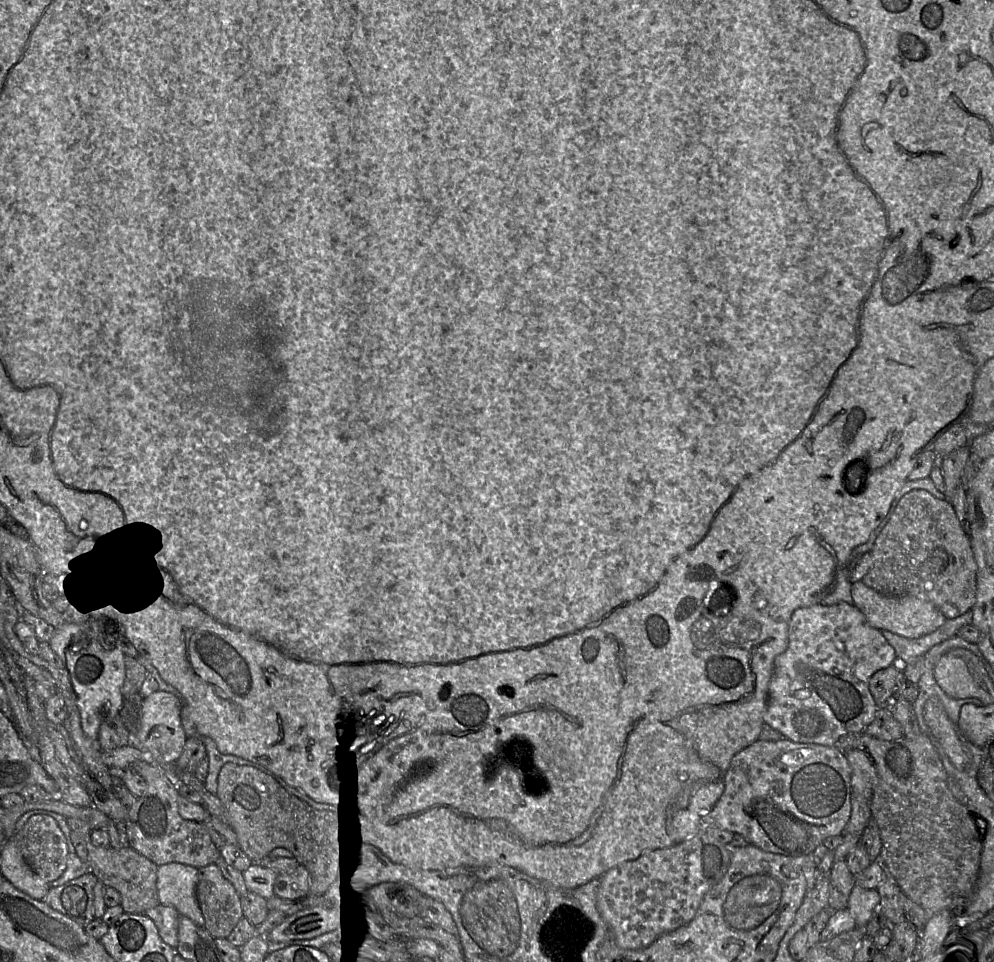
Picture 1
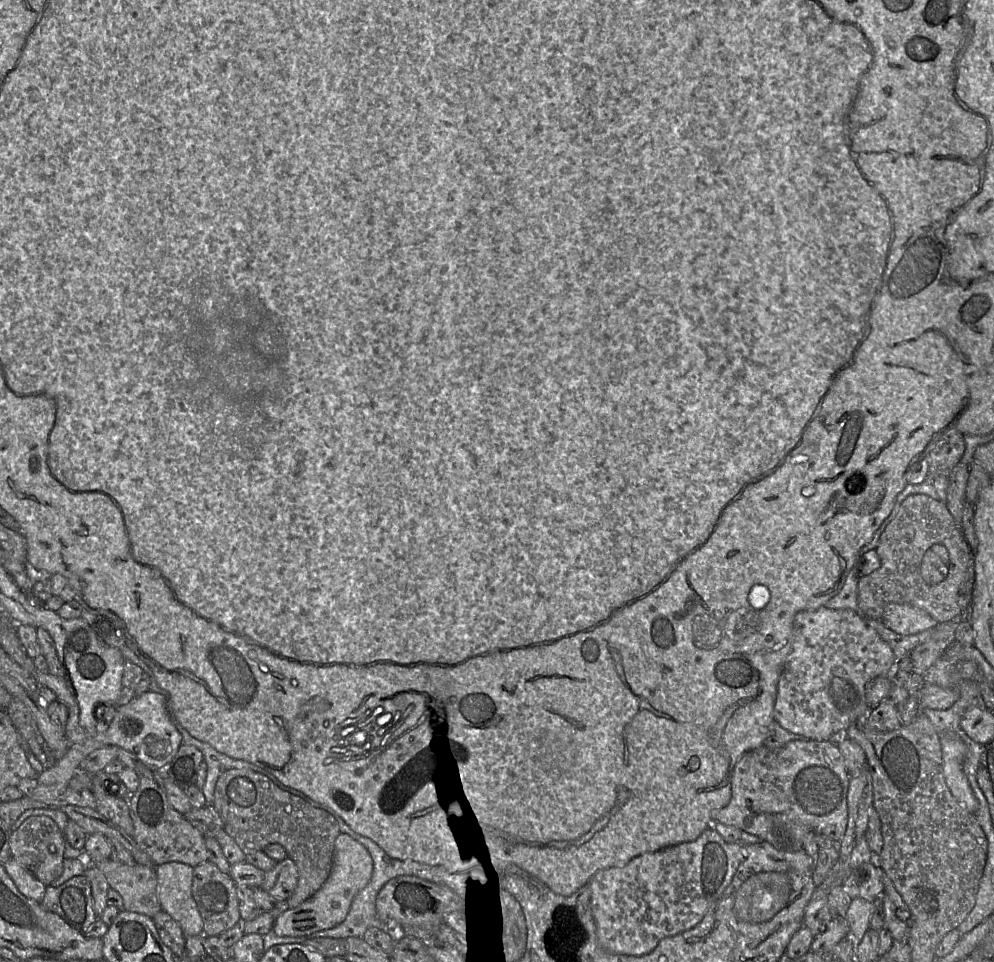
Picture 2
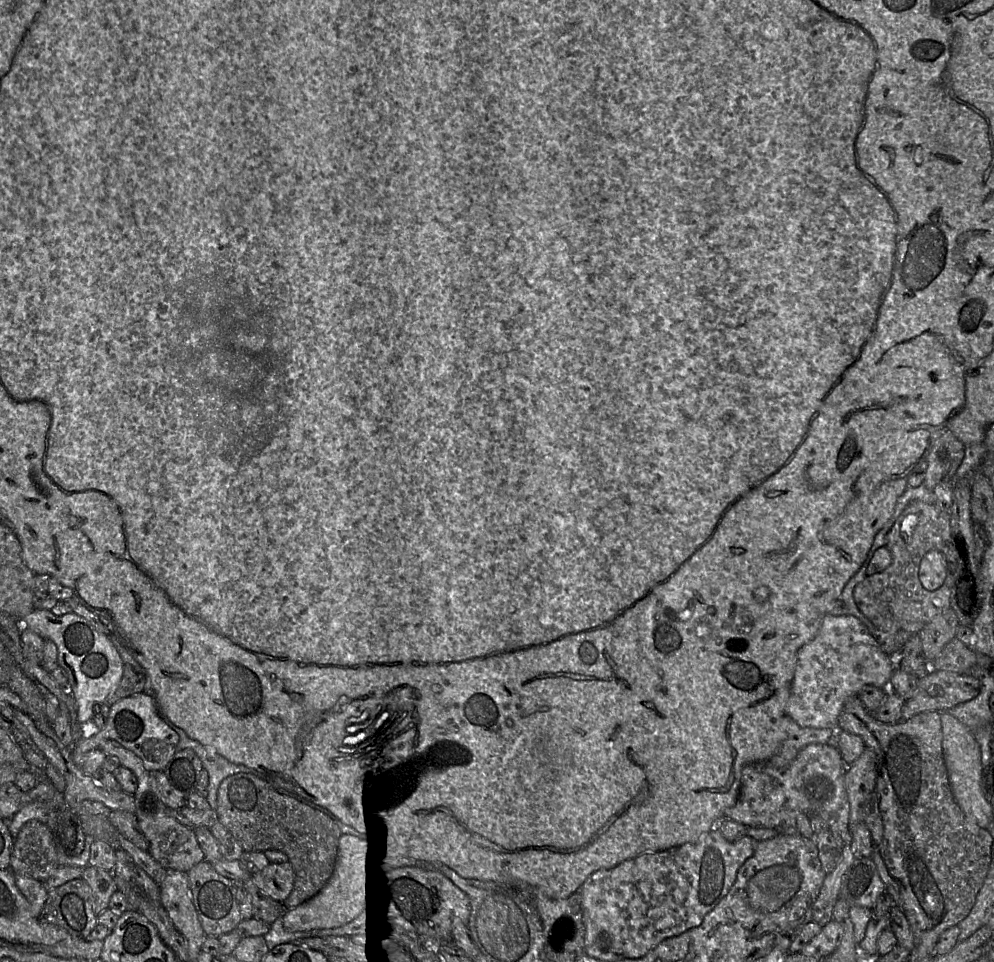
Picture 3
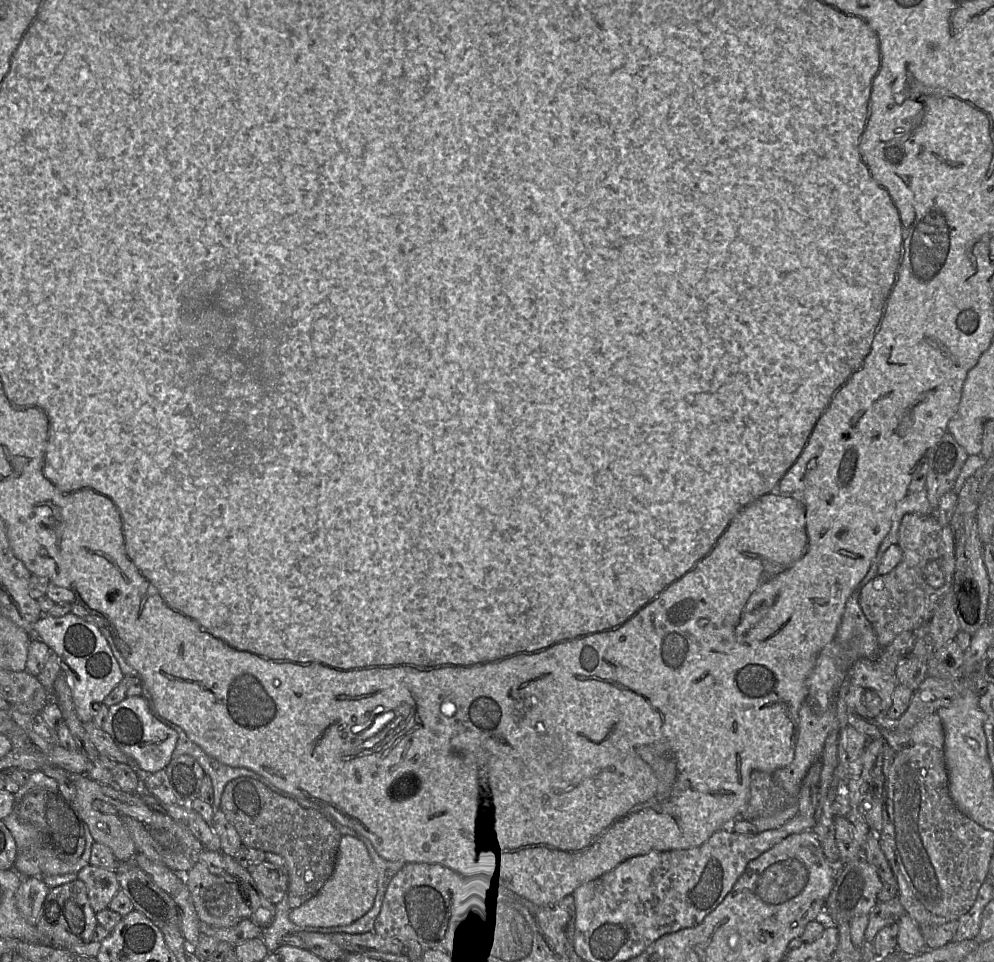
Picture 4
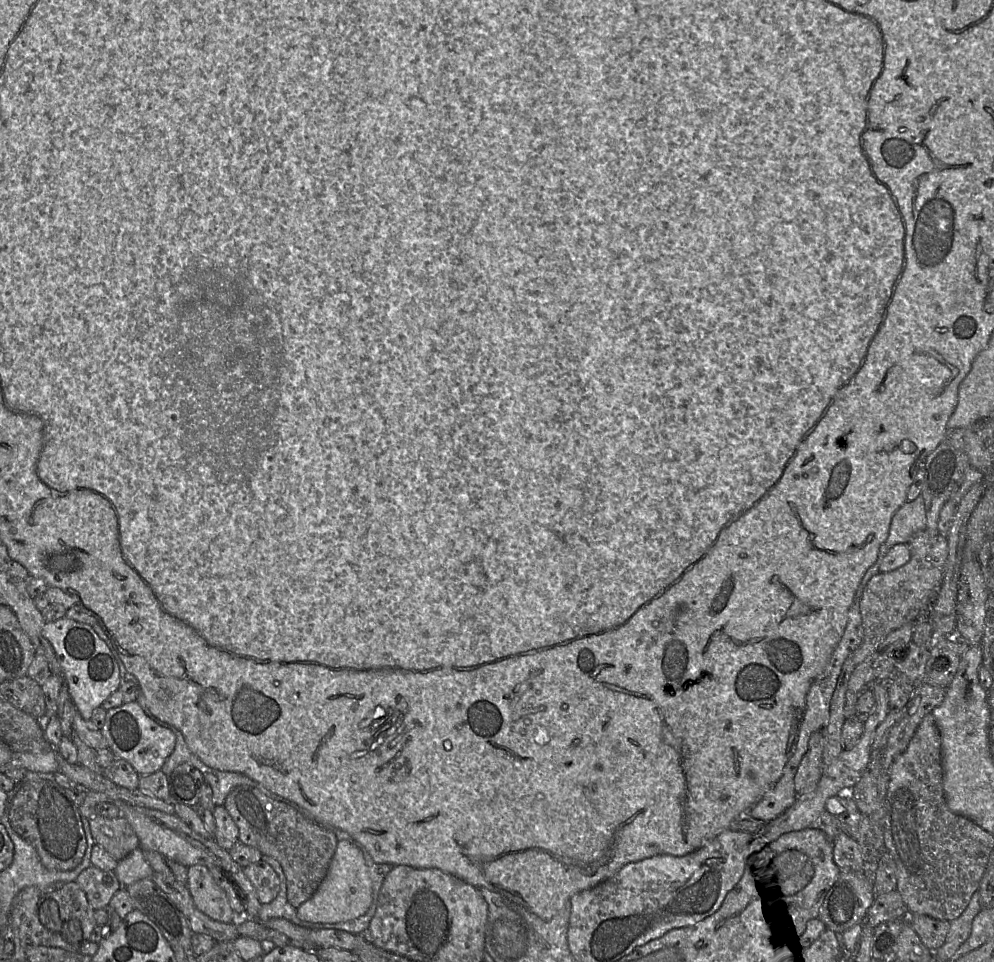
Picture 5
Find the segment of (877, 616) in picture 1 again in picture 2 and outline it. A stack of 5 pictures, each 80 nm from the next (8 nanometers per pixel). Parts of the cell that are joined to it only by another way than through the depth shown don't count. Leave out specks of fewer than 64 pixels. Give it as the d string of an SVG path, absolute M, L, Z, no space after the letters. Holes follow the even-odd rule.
M888 604L882 623L901 635L914 635L934 628L938 622L927 612L908 604Z

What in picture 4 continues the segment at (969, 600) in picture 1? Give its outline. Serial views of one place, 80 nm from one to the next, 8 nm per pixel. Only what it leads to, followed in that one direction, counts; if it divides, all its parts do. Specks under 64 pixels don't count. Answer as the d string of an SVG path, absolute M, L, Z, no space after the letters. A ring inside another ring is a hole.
M935 513L931 515L906 514L900 523L897 545L901 548L902 559L889 573L876 575L867 582L859 594L859 605L870 622L877 642L881 647L887 646L902 632L913 632L927 624L944 596L951 591L954 581L955 558L954 538L951 525L941 525Z

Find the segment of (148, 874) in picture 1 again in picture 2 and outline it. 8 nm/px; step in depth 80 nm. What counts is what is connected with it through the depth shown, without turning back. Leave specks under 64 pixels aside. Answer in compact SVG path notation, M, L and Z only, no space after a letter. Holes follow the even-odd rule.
M112 859L92 863L106 877L110 888L117 891L123 899L123 910L136 912L149 917L153 917L162 911L157 896L157 875L156 868L135 863L126 865Z

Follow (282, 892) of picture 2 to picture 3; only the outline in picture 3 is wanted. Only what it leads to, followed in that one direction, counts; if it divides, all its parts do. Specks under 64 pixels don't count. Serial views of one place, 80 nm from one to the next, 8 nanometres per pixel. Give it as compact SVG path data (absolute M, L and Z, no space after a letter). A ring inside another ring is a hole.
M289 861L269 863L268 866L252 874L254 884L272 899L283 903L294 887L295 873Z

